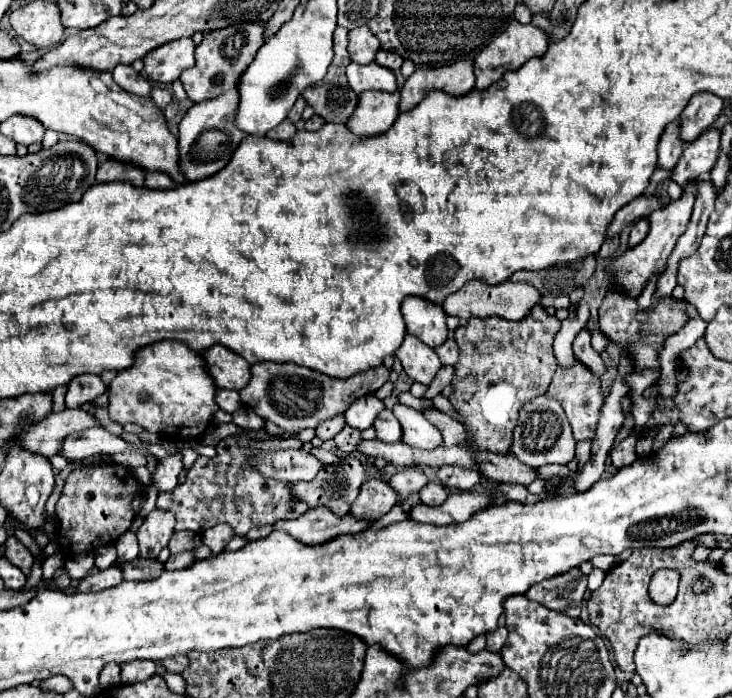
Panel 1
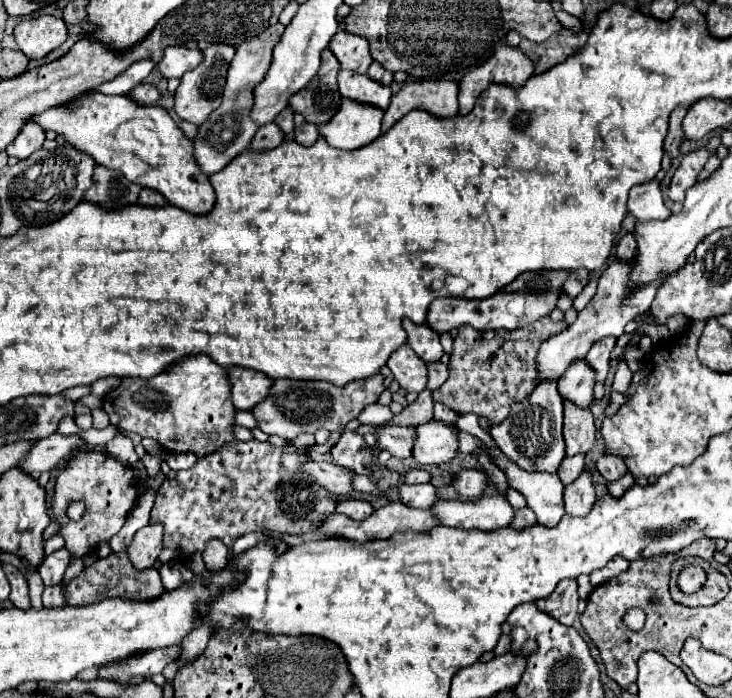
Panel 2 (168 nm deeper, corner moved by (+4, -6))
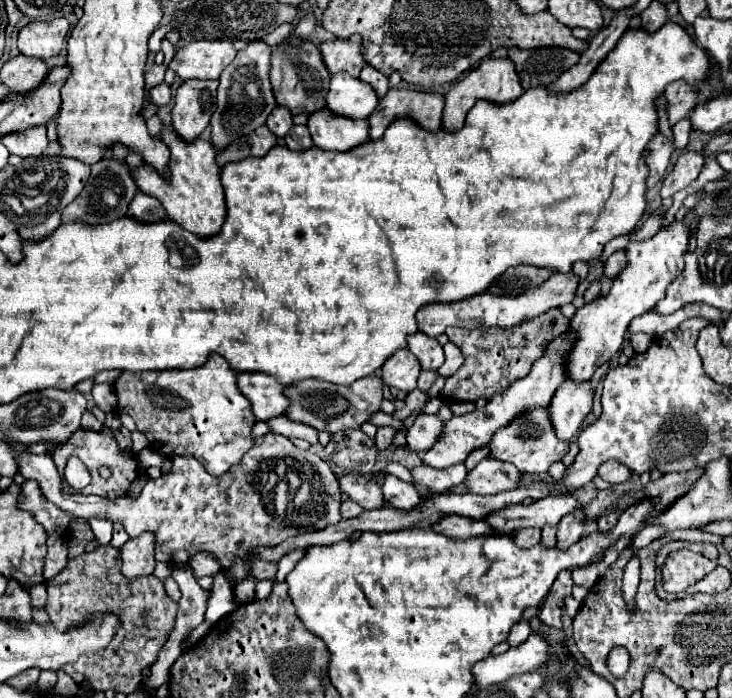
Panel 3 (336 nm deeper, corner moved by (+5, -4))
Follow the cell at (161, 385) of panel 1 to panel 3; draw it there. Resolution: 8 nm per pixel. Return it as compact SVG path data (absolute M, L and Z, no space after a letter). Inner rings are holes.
M211 354L205 366L191 370L163 370L163 372L121 372L115 382L115 392L119 404L117 414L129 414L135 420L139 432L149 440L149 446L161 452L165 458L191 456L197 458L205 470L213 476L225 474L231 466L239 464L243 454L253 446L251 428L257 422L249 400L241 394L237 386L237 372L231 370L229 362L219 354Z

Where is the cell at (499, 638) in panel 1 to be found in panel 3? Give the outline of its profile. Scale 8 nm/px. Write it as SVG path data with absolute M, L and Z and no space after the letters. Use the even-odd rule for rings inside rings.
M521 620L521 622L517 622L517 626L513 626L513 630L509 632L507 642L509 642L511 646L519 646L519 644L525 642L531 634L533 634L533 630L531 630L531 626L529 626L529 620Z

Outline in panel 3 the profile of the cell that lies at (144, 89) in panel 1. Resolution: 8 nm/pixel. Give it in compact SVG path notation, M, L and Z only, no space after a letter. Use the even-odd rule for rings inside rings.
M159 84L159 86L155 86L151 92L149 92L149 96L151 96L151 100L157 104L157 106L165 106L165 104L169 104L171 102L171 86L169 84Z

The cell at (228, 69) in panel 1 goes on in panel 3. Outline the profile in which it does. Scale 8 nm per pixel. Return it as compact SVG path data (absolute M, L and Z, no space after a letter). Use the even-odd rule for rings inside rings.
M187 80L175 94L175 106L171 112L173 132L185 140L193 142L209 126L215 108L215 90L219 82Z

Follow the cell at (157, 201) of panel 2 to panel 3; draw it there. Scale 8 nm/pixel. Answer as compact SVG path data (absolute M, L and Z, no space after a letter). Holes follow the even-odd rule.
M137 192L133 202L129 204L127 214L129 214L129 218L145 222L145 224L153 224L153 222L165 220L165 210L163 210L161 202L155 200L153 196L143 194L143 192Z

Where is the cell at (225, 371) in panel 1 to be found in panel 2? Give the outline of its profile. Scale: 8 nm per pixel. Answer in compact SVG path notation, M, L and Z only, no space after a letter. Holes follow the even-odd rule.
M228 366L226 372L228 372L228 380L232 382L230 400L236 408L250 410L254 408L254 404L266 398L268 388L272 384L272 380L266 374L248 370L248 368L240 368L240 366Z

